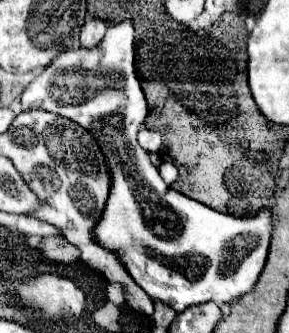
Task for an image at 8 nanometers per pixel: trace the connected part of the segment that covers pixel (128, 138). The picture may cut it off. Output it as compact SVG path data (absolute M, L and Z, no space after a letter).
M125 19L107 27L101 45L97 45L95 49L75 47L63 51L59 57L55 57L55 61L51 61L51 65L43 69L43 73L35 81L27 85L21 97L23 111L43 109L43 111L57 113L89 129L89 133L95 137L107 161L111 189L109 189L107 205L99 221L95 223L93 237L99 247L119 257L127 273L131 273L131 277L141 285L141 289L147 295L151 295L151 299L159 299L171 305L177 313L191 305L201 305L207 301L213 301L217 305L231 303L253 289L265 265L269 237L271 237L271 211L265 209L255 217L243 217L243 219L231 217L199 201L193 201L165 185L157 167L151 163L149 153L137 143L139 127L147 117L147 101L137 79L133 33L135 33L133 21Z

